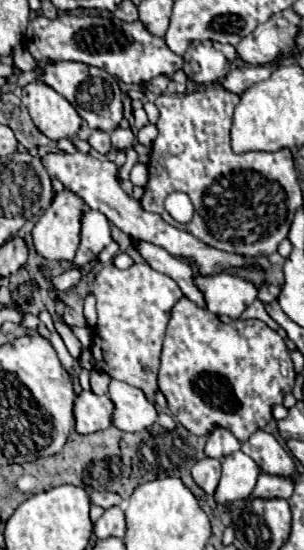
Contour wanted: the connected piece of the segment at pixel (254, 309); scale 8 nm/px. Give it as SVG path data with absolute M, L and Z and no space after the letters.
M258 298L250 306L247 307L239 319L248 320L249 318L260 319L269 327L273 327L272 329L275 331L279 326L272 318L269 318L267 312L264 309L263 303Z

